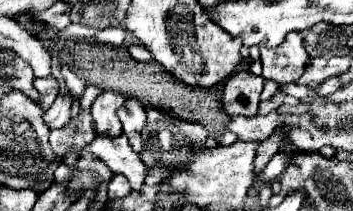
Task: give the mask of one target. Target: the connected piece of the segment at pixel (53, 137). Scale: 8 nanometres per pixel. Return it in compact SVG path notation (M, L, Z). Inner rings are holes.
M86 86L84 96L80 98L80 114L70 118L70 122L66 126L62 126L60 130L50 132L50 144L52 150L58 154L58 164L64 160L64 156L70 150L82 150L82 146L88 146L96 134L92 128L92 118L90 118L90 104L96 100L96 96L102 90L96 86Z

